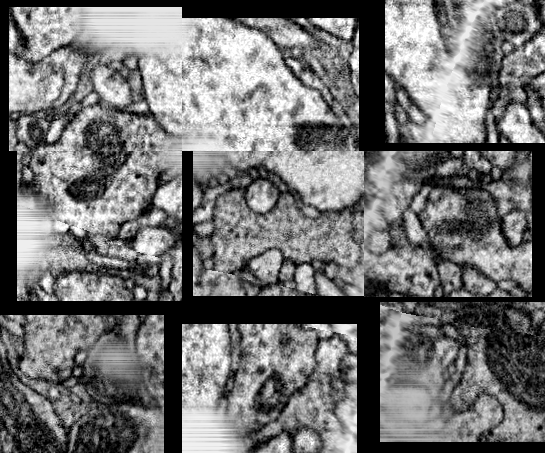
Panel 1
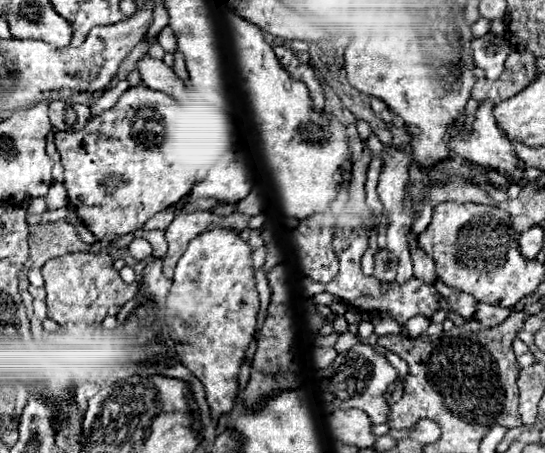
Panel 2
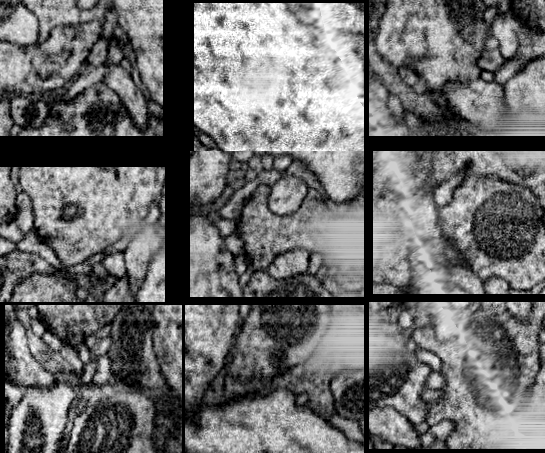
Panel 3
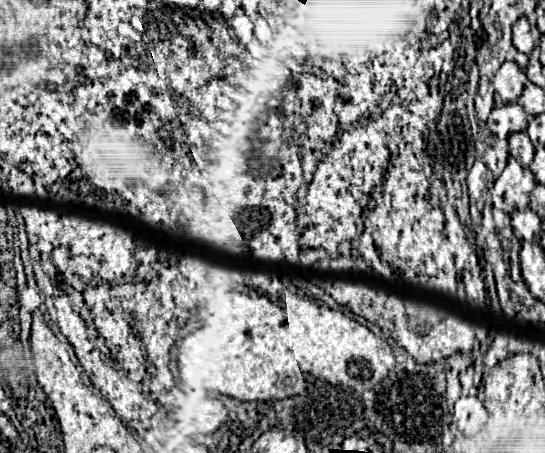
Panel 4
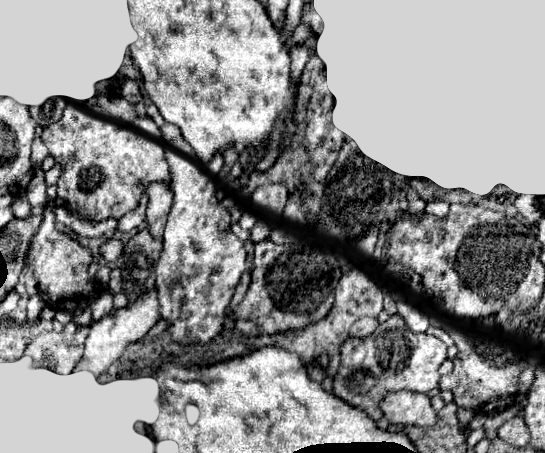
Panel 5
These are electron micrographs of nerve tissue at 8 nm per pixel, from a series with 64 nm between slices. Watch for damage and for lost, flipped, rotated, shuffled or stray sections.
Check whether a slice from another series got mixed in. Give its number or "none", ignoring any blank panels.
4

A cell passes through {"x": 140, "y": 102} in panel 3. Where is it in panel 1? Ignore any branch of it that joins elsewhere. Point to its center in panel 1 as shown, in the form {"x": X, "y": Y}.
{"x": 108, "y": 84}

